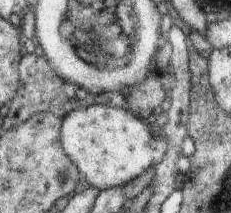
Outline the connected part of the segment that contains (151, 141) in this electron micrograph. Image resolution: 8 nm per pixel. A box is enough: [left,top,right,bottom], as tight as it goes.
[62,104,170,191]

